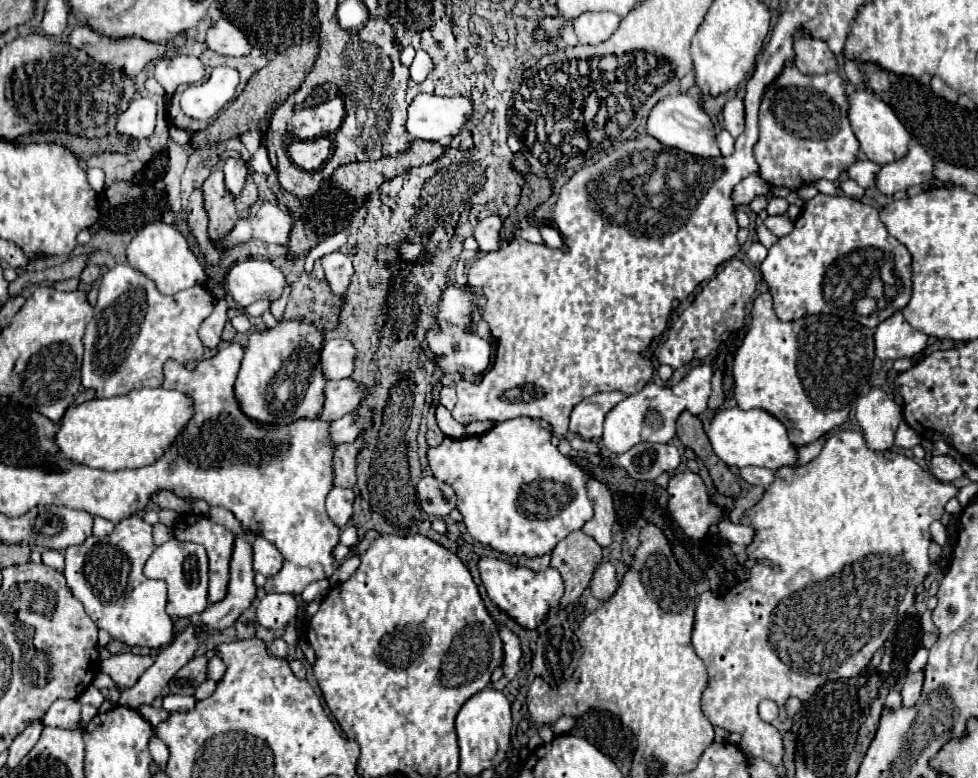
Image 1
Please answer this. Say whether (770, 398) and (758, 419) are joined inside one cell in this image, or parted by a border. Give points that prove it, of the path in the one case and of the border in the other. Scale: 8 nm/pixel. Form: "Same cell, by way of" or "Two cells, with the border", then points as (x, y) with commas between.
Two cells, with the border (737, 407), (745, 411), (753, 410), (754, 408), (765, 410), (774, 418), (780, 420), (780, 422), (783, 422), (787, 428), (791, 445), (798, 449)

